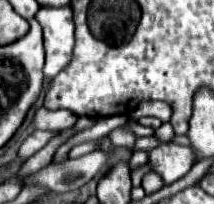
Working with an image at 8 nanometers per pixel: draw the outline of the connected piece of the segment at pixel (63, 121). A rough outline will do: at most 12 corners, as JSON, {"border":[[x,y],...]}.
{"border":[[35,109],[33,127],[41,131],[72,128],[77,116],[65,109]]}

